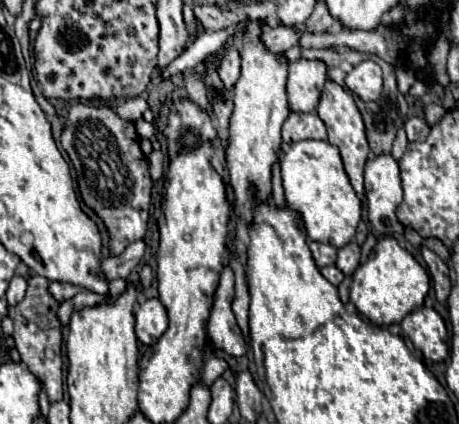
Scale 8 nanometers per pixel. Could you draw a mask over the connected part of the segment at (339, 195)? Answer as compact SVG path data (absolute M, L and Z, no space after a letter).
M298 141L282 155L280 169L286 205L300 213L306 235L312 241L328 243L336 249L350 243L362 217L362 203L350 185L338 149L328 141Z

